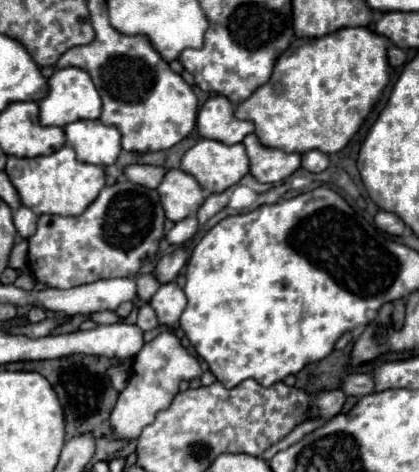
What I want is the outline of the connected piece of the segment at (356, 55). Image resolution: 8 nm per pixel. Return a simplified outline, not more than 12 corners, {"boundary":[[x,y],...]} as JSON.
{"boundary":[[369,28],[295,38],[237,106],[269,148],[343,150],[389,84]]}

